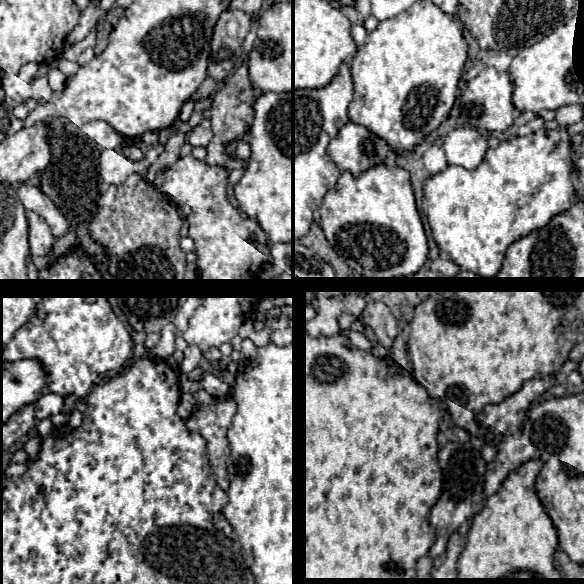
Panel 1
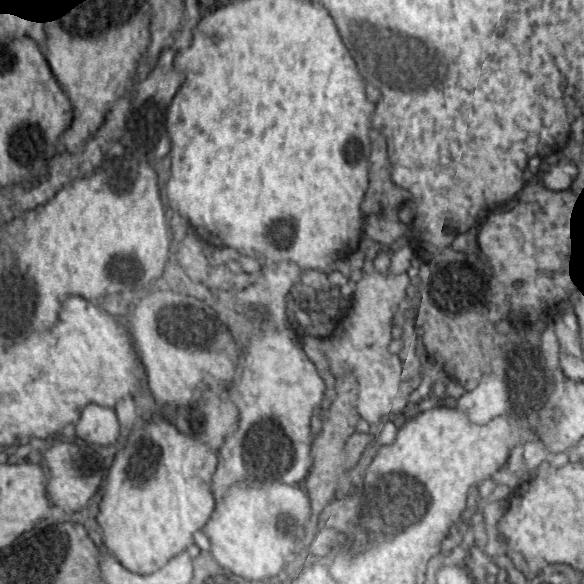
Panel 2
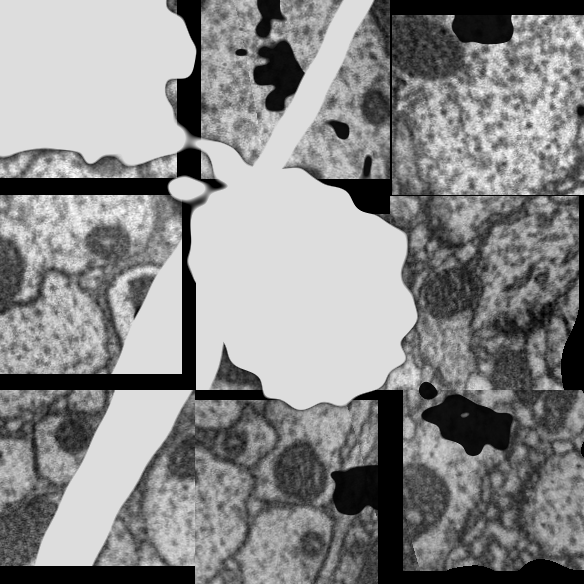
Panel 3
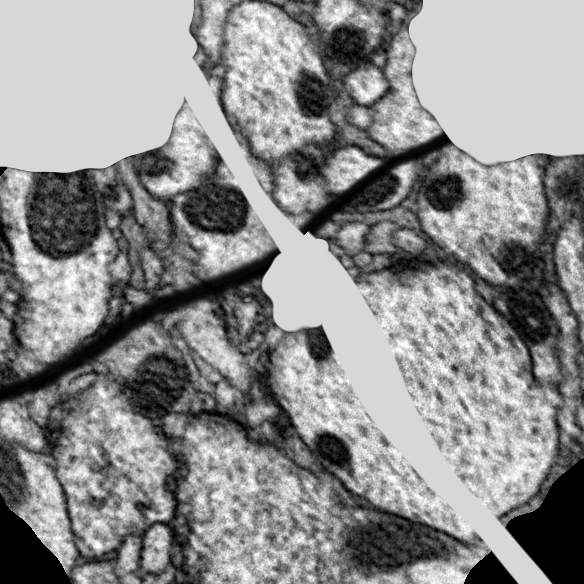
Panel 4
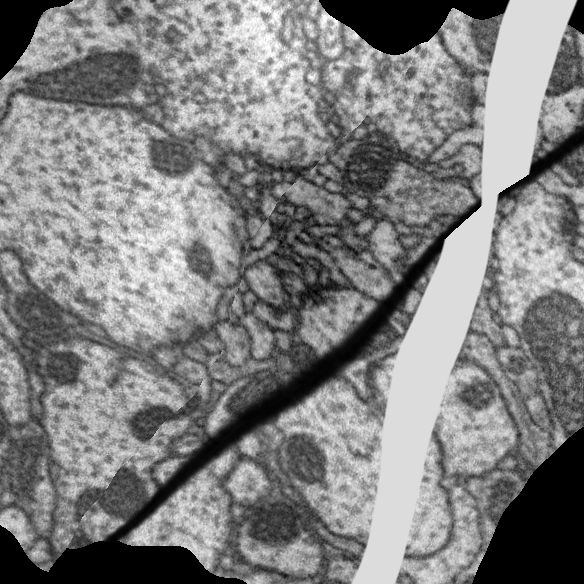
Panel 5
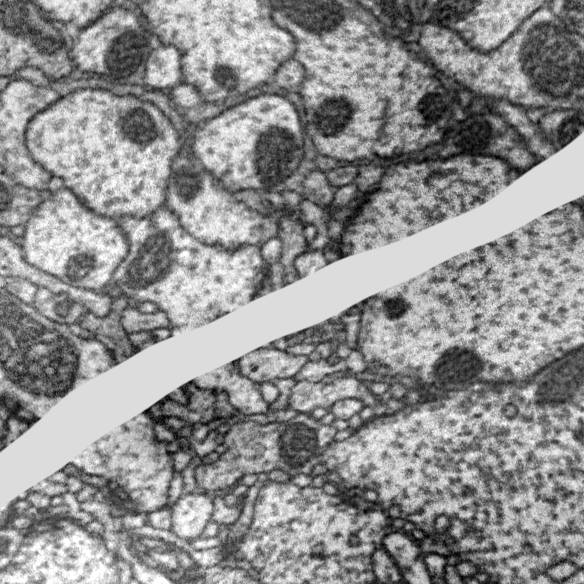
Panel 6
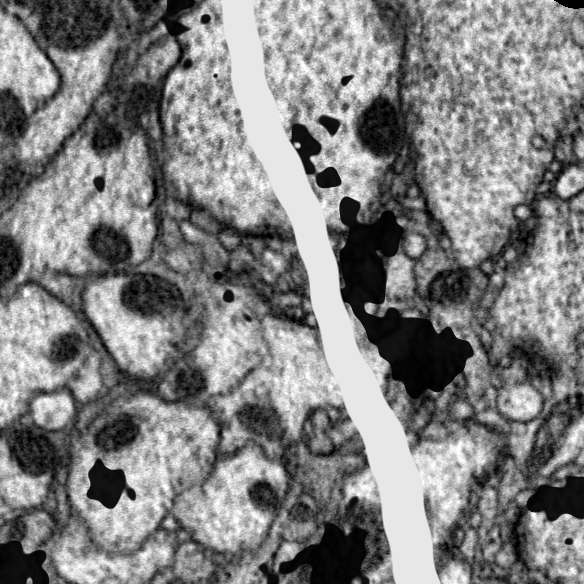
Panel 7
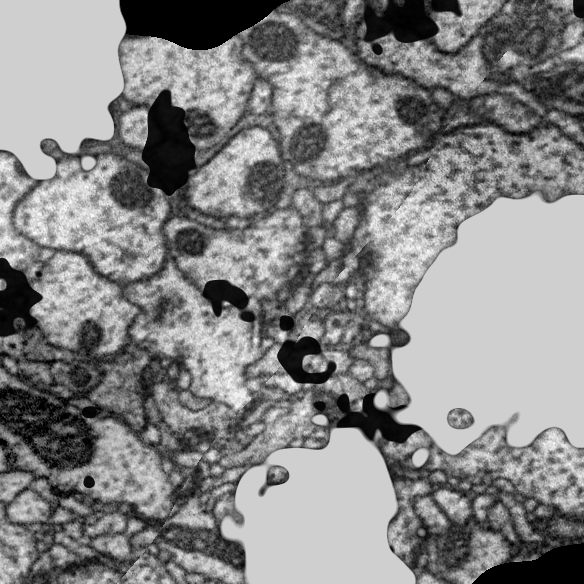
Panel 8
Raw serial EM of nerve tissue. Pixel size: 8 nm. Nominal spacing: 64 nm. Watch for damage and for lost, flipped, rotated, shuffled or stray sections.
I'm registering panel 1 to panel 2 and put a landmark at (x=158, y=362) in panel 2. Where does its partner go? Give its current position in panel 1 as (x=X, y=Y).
(x=407, y=213)

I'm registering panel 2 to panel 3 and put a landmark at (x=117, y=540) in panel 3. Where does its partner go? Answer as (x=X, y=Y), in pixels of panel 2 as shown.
(x=78, y=544)

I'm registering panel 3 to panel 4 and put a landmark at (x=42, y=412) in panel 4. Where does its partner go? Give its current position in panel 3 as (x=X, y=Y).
(x=534, y=340)

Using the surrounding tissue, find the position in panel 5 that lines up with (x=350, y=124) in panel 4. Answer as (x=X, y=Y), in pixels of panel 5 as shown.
(x=262, y=433)

